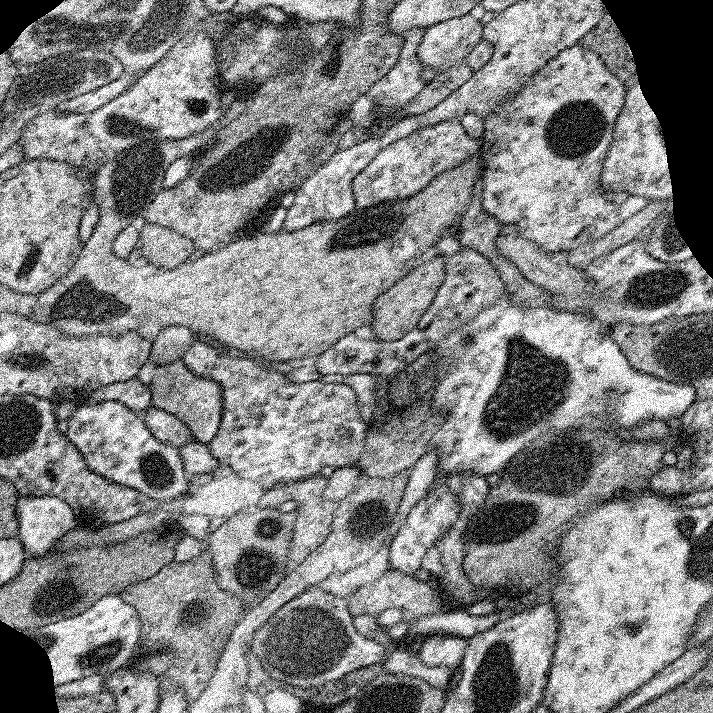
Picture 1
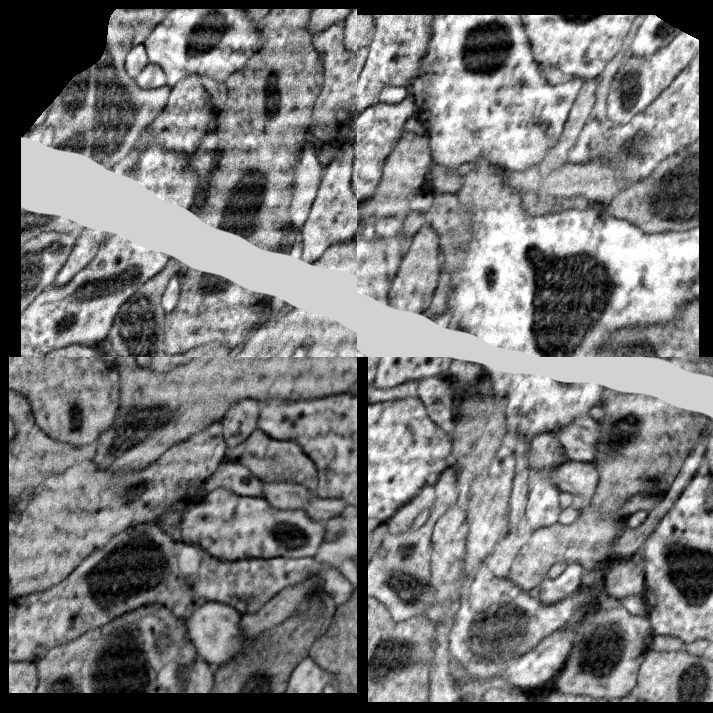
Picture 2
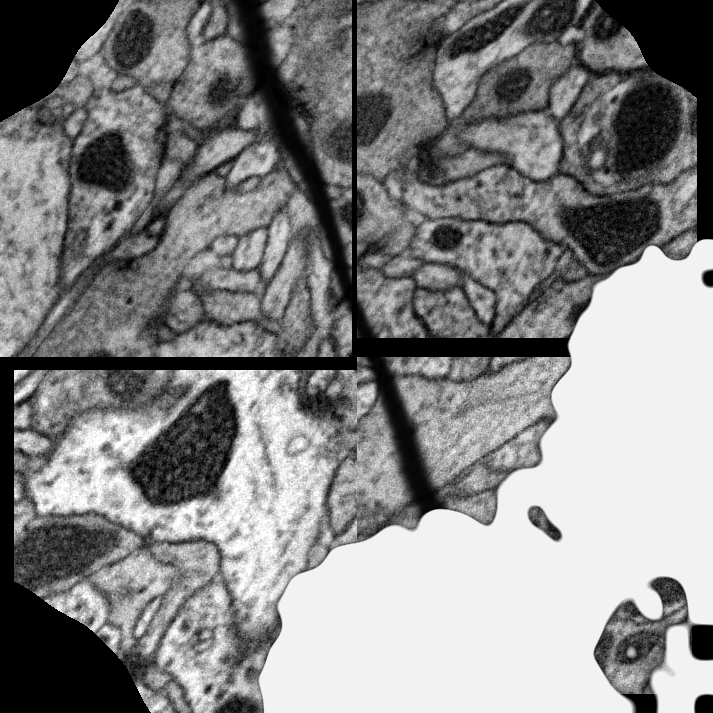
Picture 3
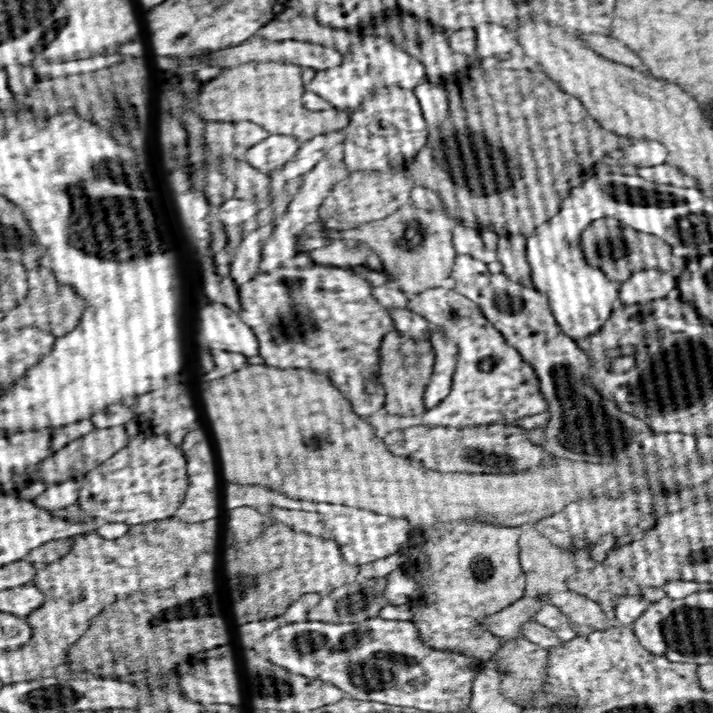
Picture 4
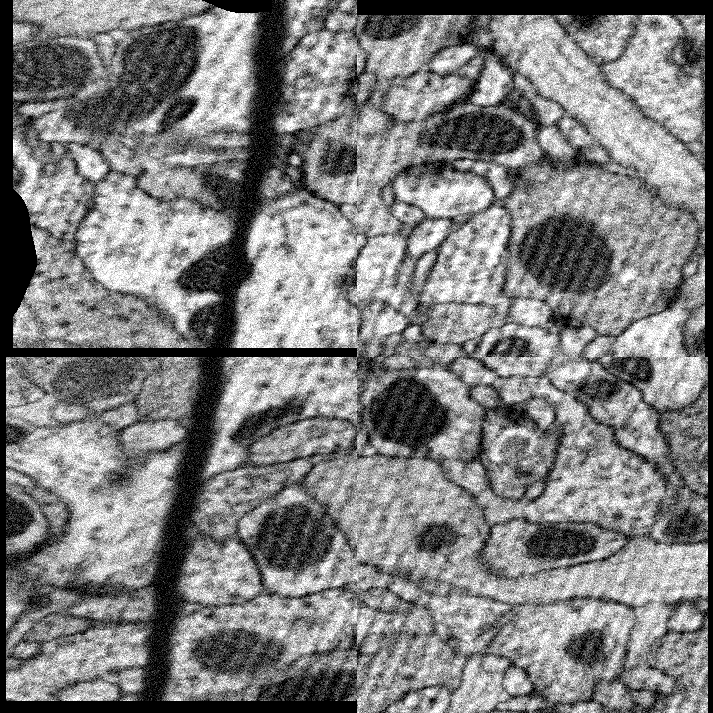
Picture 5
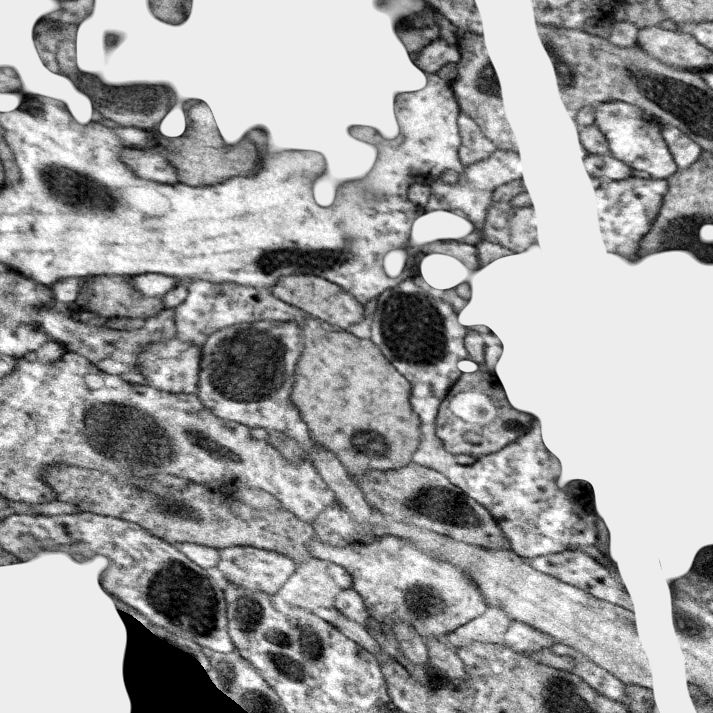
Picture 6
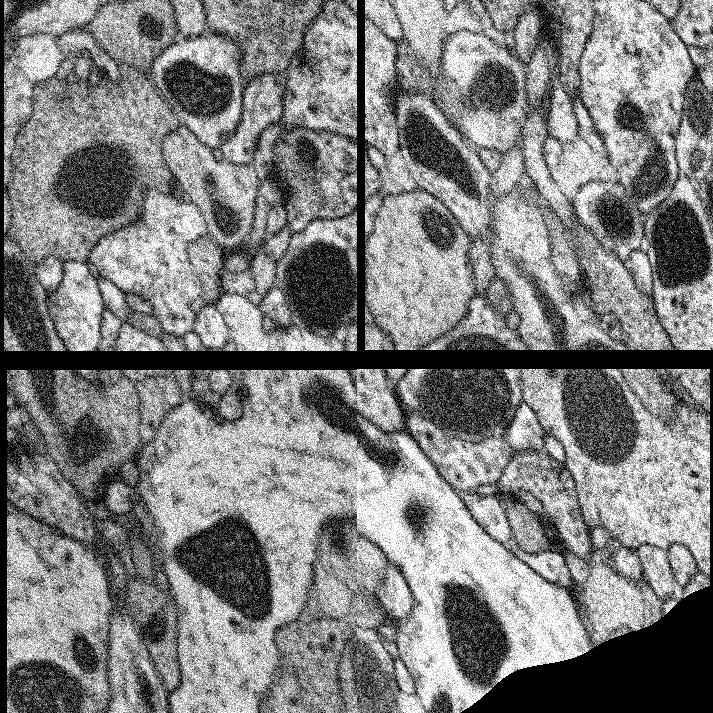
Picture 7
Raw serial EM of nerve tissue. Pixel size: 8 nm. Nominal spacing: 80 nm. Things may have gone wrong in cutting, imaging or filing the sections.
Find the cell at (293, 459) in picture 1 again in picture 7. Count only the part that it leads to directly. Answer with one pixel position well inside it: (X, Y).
(318, 274)

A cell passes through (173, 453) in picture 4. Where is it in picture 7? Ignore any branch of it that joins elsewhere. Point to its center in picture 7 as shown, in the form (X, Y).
(525, 432)

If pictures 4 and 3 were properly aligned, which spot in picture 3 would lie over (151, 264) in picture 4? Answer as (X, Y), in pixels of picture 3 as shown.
(225, 467)

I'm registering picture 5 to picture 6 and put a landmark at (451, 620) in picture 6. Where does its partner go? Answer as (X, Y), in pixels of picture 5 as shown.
(616, 639)

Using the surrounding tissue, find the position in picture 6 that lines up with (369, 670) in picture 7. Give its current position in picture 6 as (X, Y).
(124, 96)

